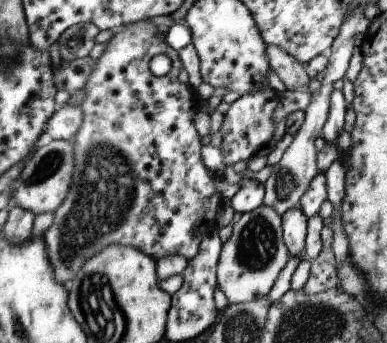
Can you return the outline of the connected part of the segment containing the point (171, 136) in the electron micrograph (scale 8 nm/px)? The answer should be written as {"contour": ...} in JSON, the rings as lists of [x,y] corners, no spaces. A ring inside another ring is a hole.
{"contour":[[[150,19],[140,20],[140,22],[127,24],[118,30],[114,30],[112,38],[106,44],[106,50],[104,50],[100,58],[97,58],[96,66],[94,66],[88,82],[83,86],[86,96],[84,96],[84,102],[80,106],[84,112],[84,122],[82,122],[80,130],[72,139],[74,144],[72,184],[68,189],[64,202],[55,210],[56,215],[54,216],[52,226],[43,234],[46,250],[48,250],[48,258],[52,262],[54,274],[56,274],[56,282],[60,282],[60,284],[70,282],[78,274],[78,270],[84,266],[84,262],[88,258],[92,258],[94,254],[98,254],[100,250],[104,250],[106,246],[112,244],[131,246],[144,251],[148,256],[154,258],[155,261],[160,260],[160,258],[166,258],[170,254],[172,256],[180,254],[187,261],[191,261],[198,254],[204,236],[212,235],[212,230],[217,228],[216,212],[218,212],[218,206],[220,206],[220,200],[222,200],[223,196],[219,190],[216,190],[216,175],[204,166],[202,154],[200,154],[203,146],[200,143],[201,136],[198,135],[194,127],[194,116],[199,111],[203,100],[195,89],[188,84],[182,84],[178,80],[178,74],[180,74],[180,70],[183,68],[182,60],[180,60],[178,51],[172,50],[172,47],[168,46],[167,42],[164,42],[164,31],[165,29],[154,26]],[[157,54],[169,56],[172,61],[172,69],[164,76],[156,76],[150,70],[150,60]]]}

